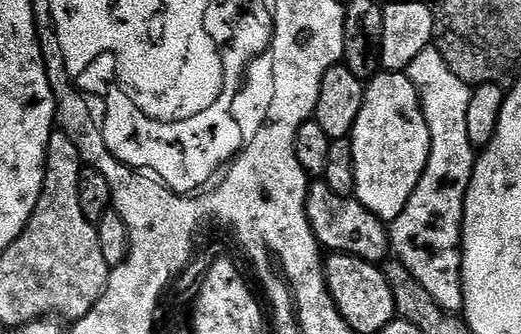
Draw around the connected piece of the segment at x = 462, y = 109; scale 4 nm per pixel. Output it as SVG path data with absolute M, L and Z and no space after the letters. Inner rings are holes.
M434 46L412 58L408 75L422 100L422 112L428 122L430 157L416 190L412 190L412 198L408 198L408 206L404 206L404 210L389 225L390 247L396 259L412 274L412 278L416 278L416 282L420 282L420 286L428 290L430 297L445 312L458 314L462 312L462 215L464 198L476 159L476 150L470 145L468 138L468 102L472 88L456 78L456 74L452 74L448 62L444 62Z

